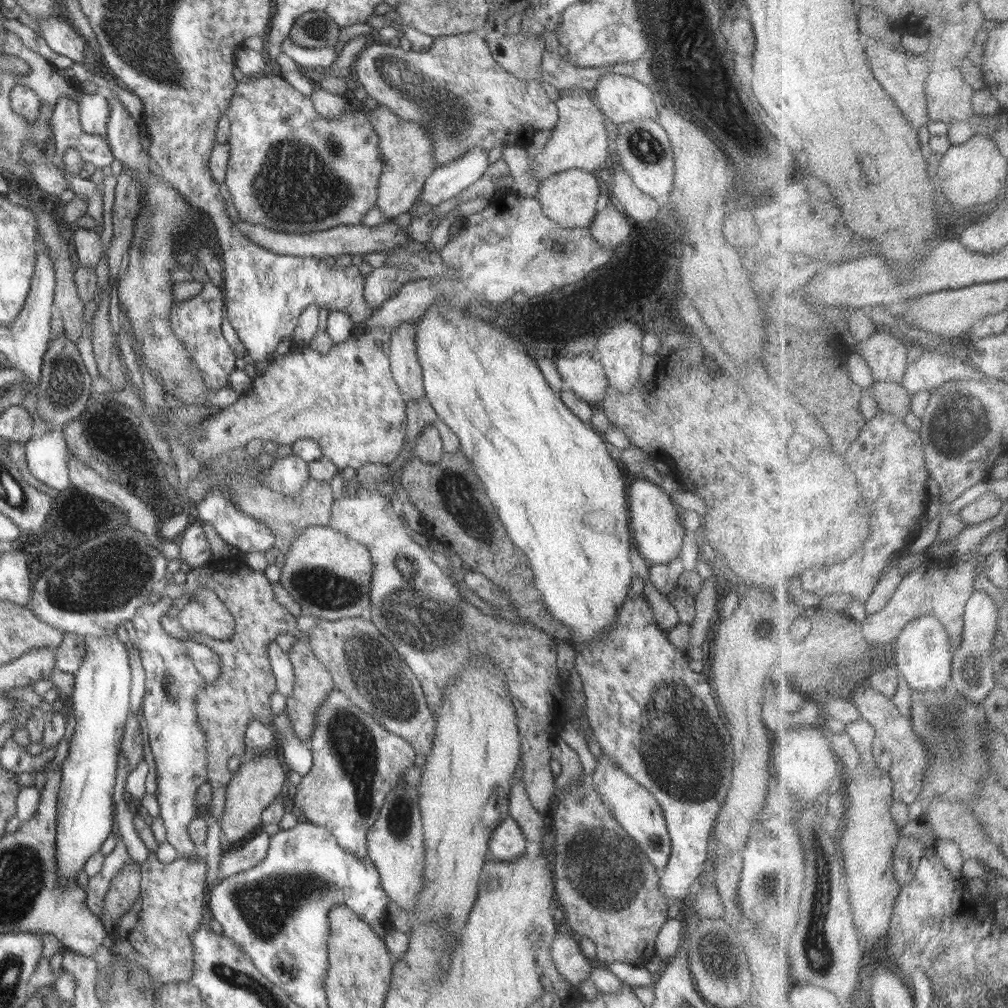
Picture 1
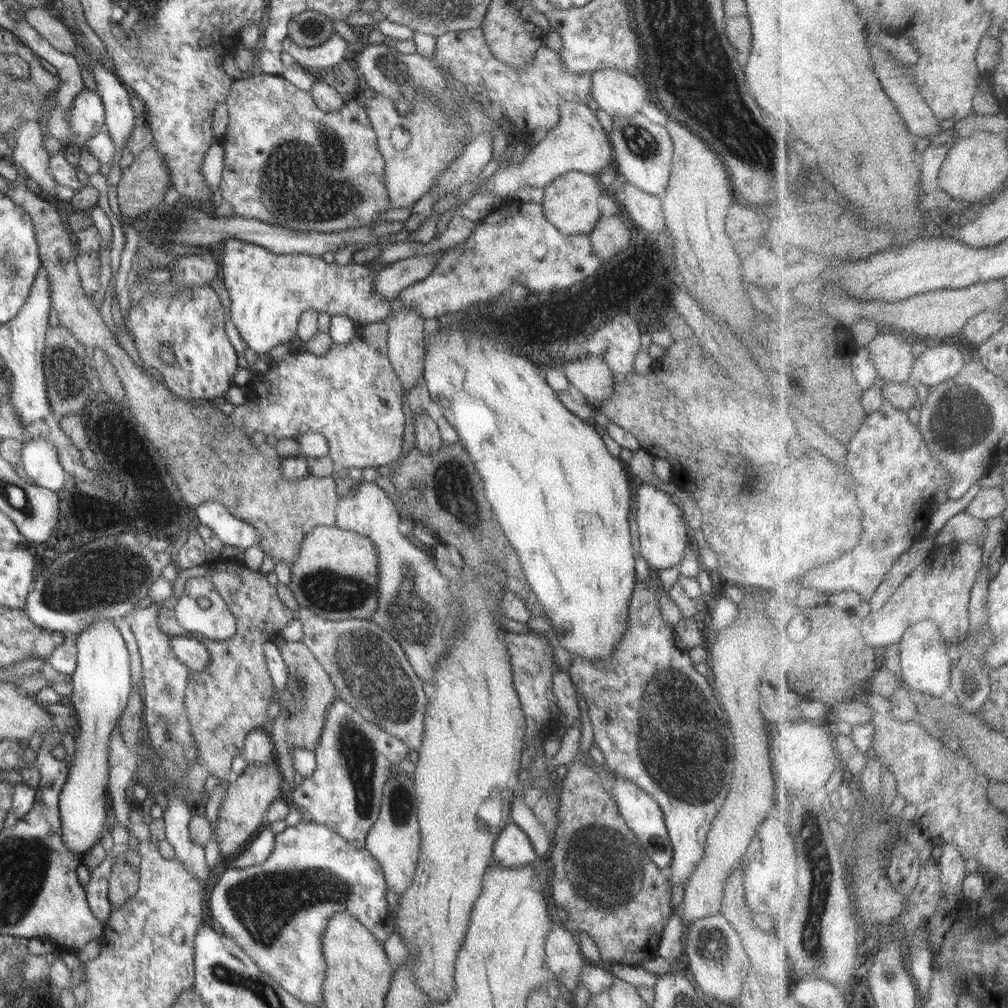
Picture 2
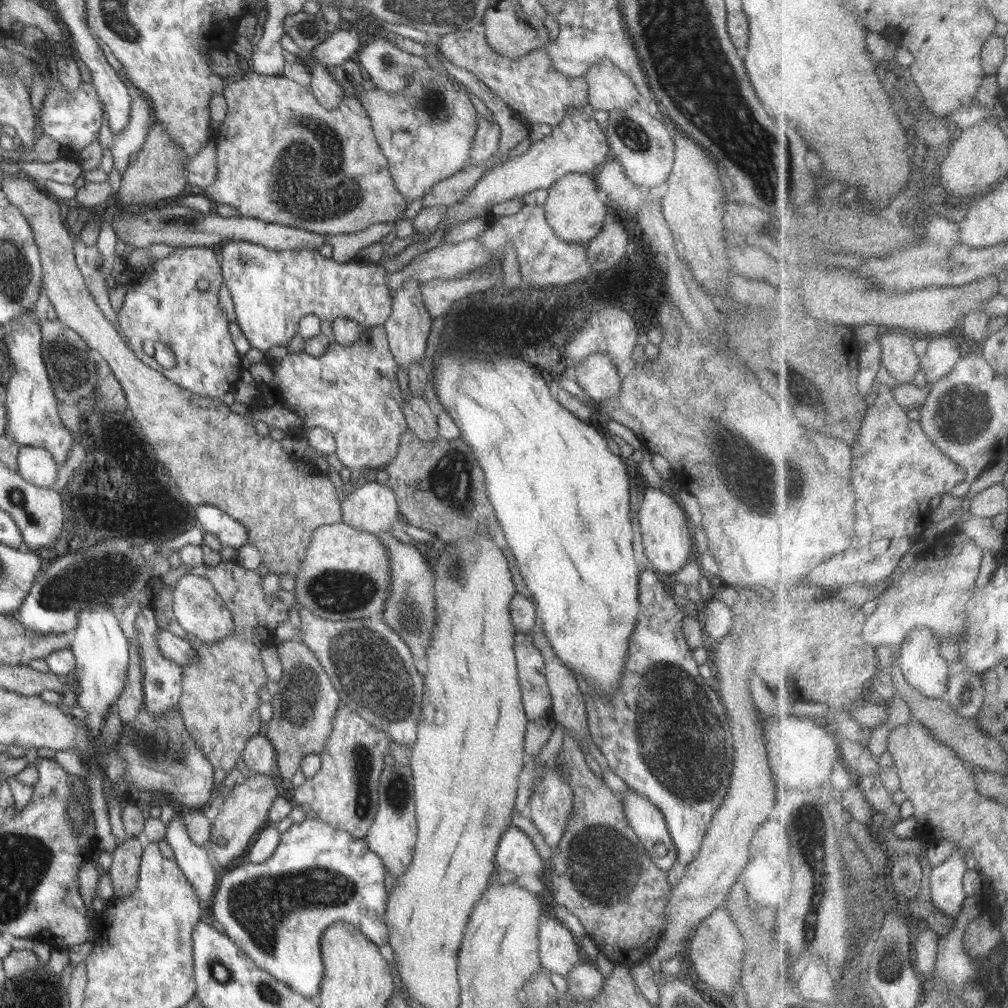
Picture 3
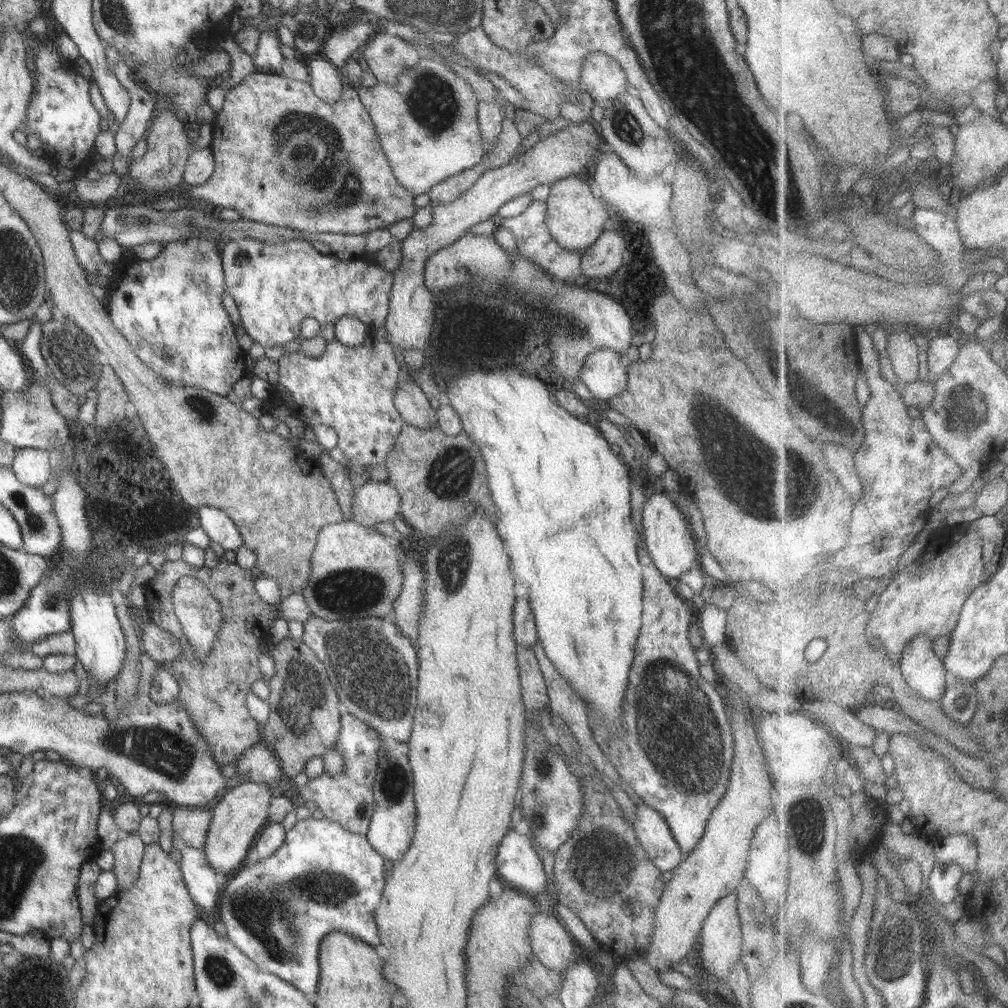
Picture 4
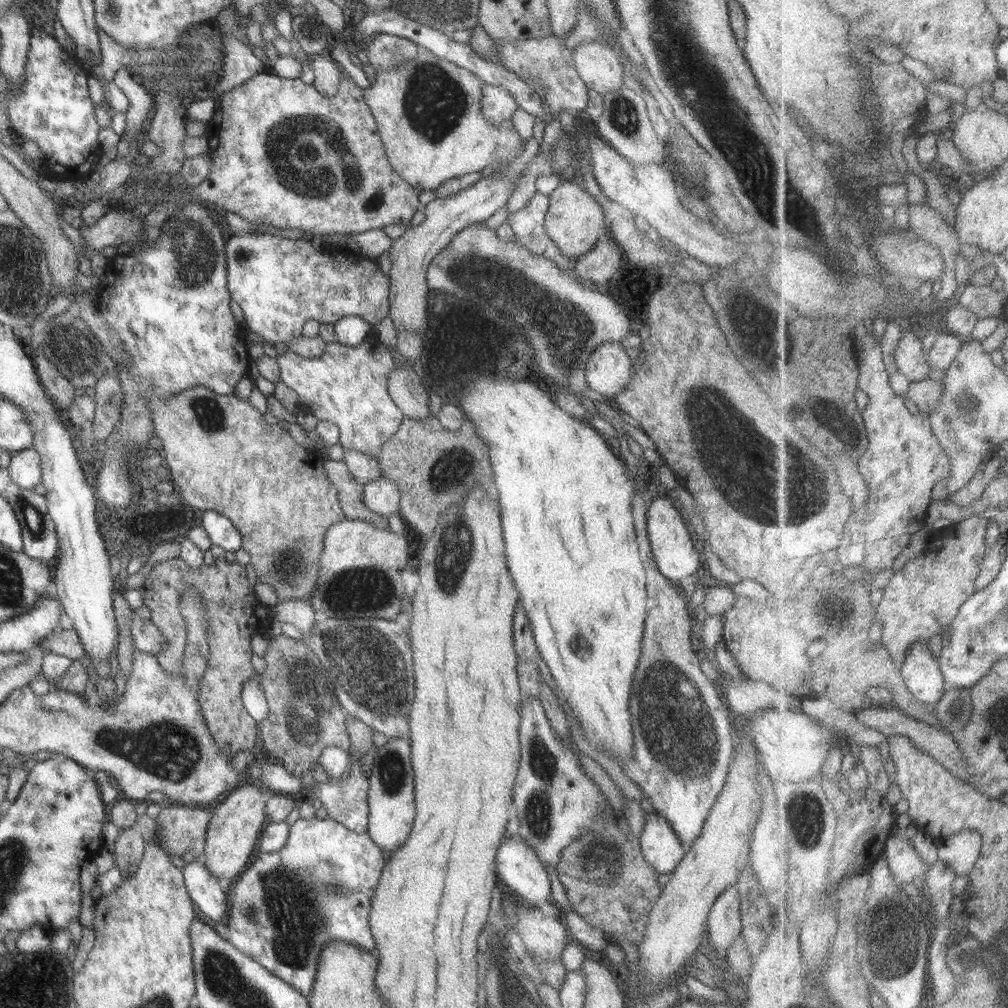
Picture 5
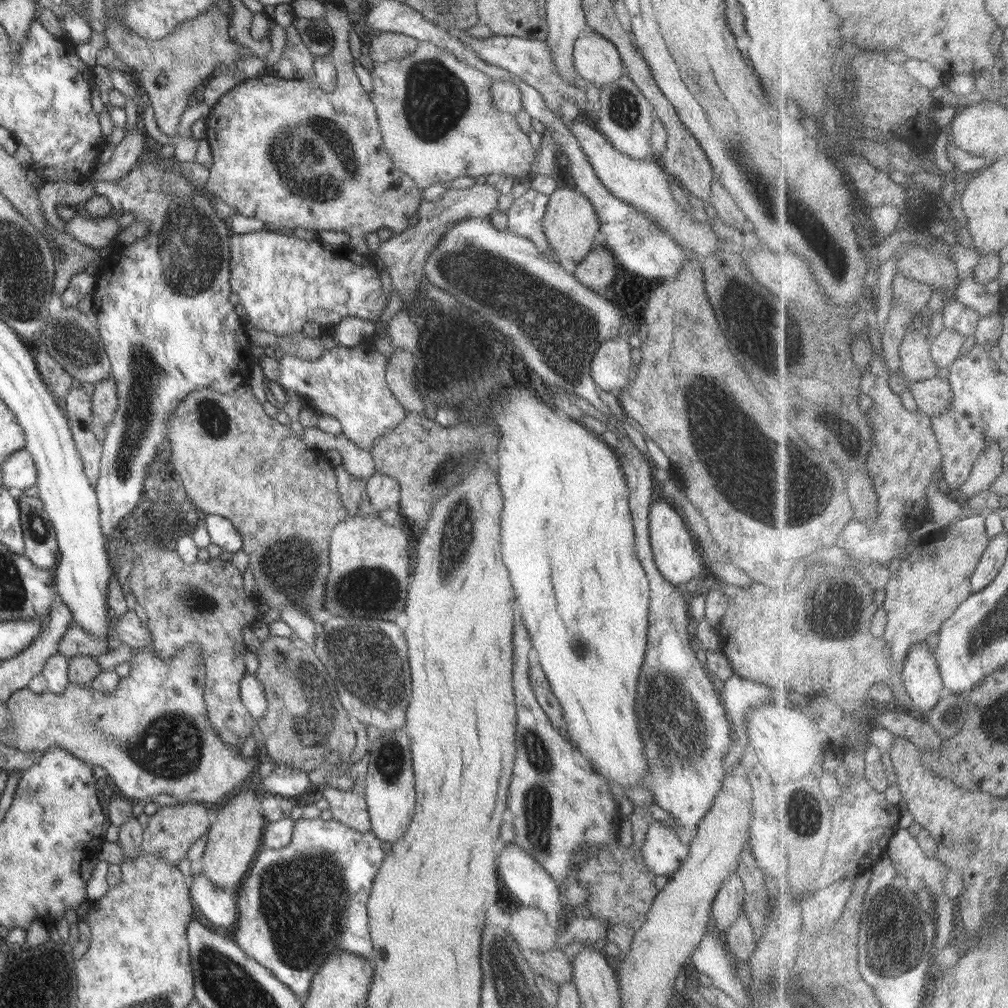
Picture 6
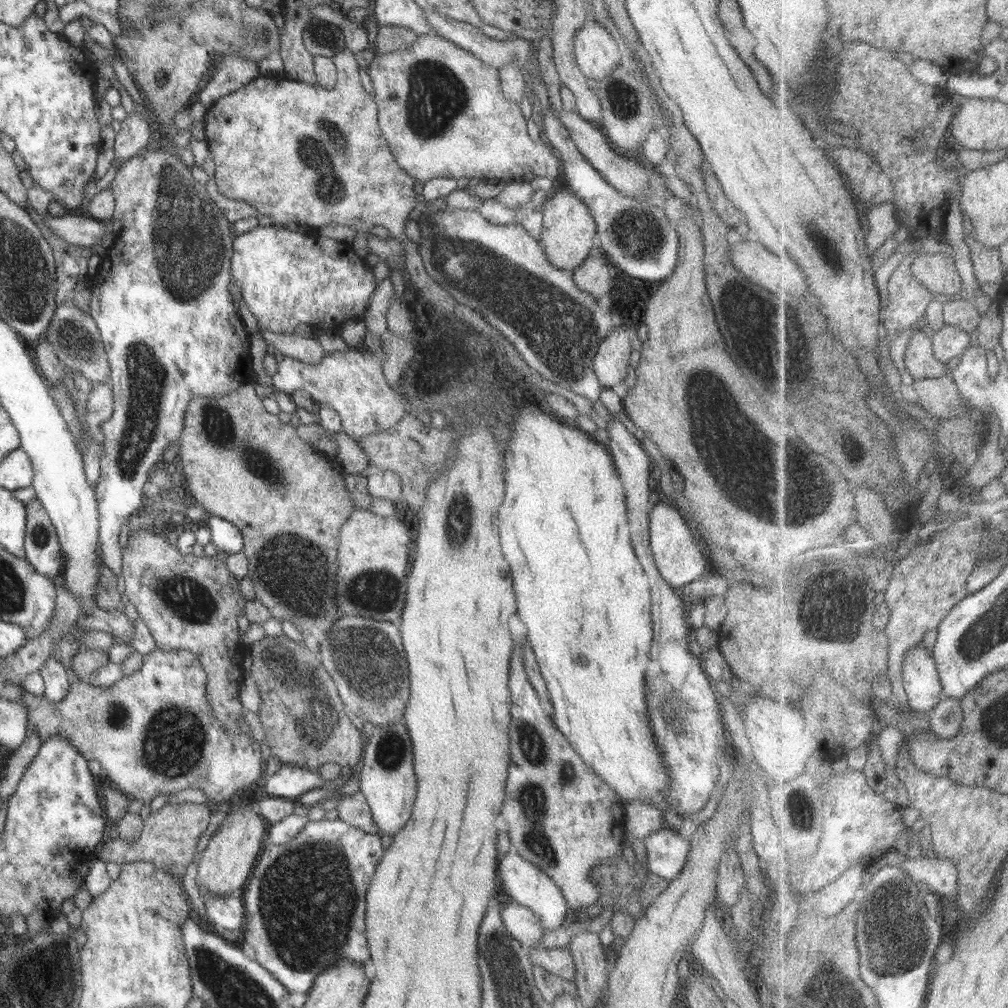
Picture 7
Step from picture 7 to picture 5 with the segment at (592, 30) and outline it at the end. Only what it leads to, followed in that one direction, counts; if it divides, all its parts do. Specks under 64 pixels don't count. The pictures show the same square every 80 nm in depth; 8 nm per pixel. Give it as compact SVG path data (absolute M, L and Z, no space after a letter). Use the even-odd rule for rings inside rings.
M607 42L582 43L576 47L573 59L580 80L602 96L616 92L627 78L618 53Z

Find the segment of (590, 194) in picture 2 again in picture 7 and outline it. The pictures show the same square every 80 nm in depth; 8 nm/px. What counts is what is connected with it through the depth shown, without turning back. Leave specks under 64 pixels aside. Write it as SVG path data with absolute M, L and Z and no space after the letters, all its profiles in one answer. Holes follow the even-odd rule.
M556 187L550 200L544 203L543 215L540 244L548 262L562 270L572 272L588 255L594 253L597 244L596 223L588 205L585 205L574 193Z

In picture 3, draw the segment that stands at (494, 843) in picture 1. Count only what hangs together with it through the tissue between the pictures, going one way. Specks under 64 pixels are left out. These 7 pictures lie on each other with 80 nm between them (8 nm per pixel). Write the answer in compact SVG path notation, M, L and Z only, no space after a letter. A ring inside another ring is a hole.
M510 825L499 840L495 865L502 876L510 879L536 874L543 878L545 860L538 854L530 837L517 826Z

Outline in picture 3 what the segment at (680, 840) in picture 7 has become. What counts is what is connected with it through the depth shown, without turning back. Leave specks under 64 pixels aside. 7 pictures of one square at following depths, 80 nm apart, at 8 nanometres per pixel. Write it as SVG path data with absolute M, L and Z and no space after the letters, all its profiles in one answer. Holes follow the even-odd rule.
M629 788L622 795L626 820L652 862L662 870L670 870L676 860L677 850L662 811L638 791Z

